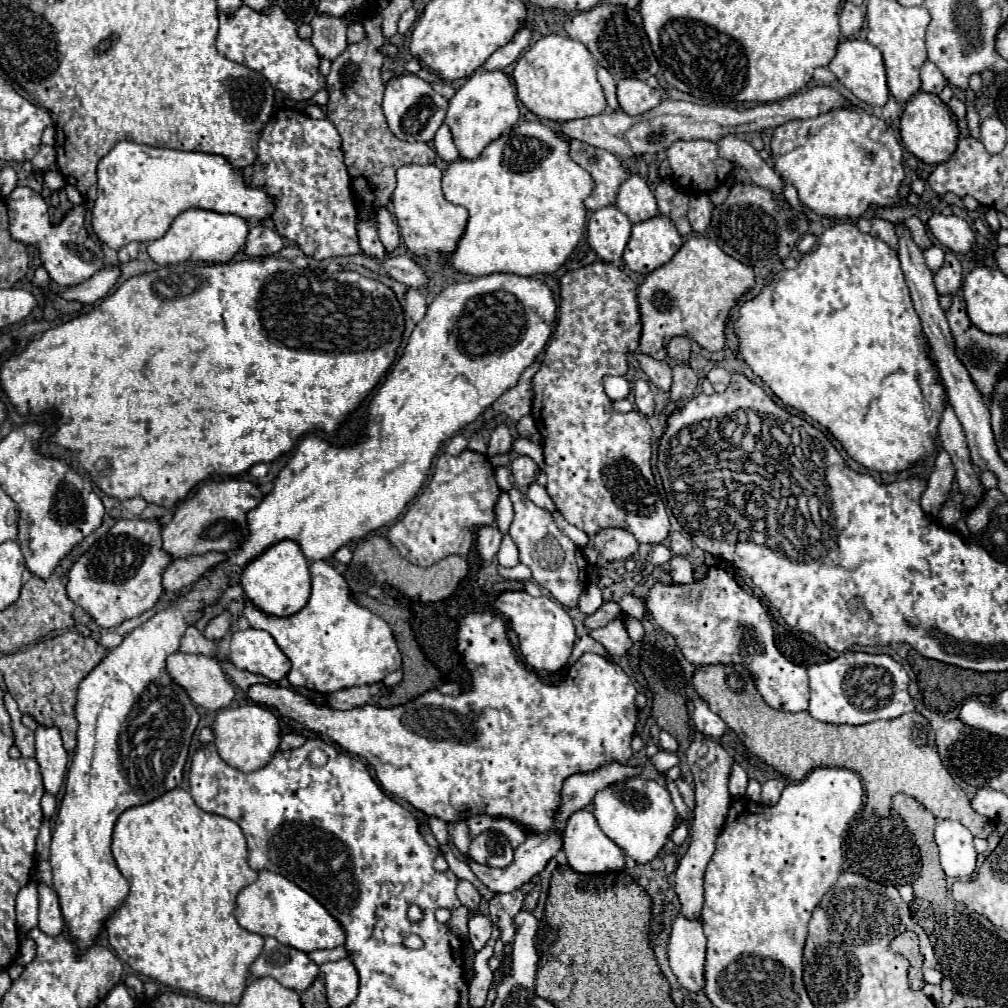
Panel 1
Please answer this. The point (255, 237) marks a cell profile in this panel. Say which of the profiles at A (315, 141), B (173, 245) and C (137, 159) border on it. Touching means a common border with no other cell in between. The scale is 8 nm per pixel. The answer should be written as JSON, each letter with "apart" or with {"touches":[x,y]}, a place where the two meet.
{"A":{"touches":[277,232]},"B":{"touches":[246,237]},"C":{"touches":[256,224]}}

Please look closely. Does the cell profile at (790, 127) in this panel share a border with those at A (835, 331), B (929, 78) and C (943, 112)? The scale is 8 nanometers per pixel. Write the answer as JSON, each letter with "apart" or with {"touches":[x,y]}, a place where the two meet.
{"A":{"touches":[844,219]},"B":"apart","C":{"touches":[900,142]}}

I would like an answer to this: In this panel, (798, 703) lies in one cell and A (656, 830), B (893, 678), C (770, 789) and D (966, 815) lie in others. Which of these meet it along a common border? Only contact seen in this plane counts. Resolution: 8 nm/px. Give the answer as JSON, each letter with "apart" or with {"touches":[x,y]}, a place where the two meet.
{"A":"apart","B":{"touches":[808,689]},"C":"apart","D":{"touches":[754,684]}}

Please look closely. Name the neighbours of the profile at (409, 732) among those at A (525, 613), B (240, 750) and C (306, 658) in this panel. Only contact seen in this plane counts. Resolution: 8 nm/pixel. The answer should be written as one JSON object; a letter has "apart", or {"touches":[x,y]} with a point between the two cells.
{"A":{"touches":[501,615]},"B":{"touches":[267,708]},"C":{"touches":[290,686]}}

